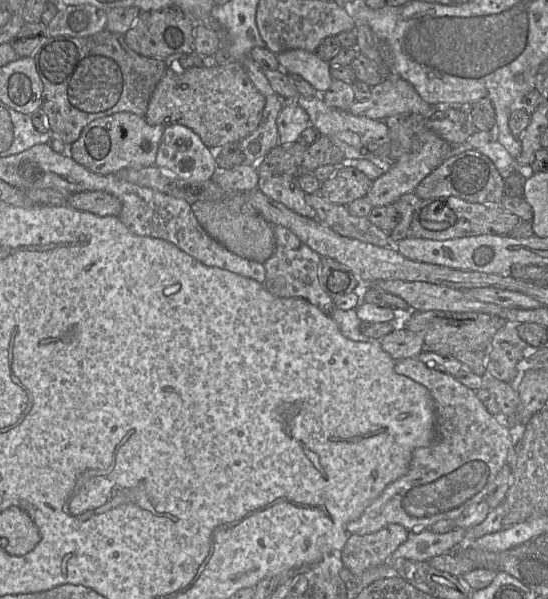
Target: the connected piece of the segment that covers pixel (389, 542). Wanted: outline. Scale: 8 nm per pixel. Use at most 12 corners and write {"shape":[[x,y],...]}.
{"shape":[[399,524],[351,534],[339,552],[356,576],[383,564],[408,538]]}

